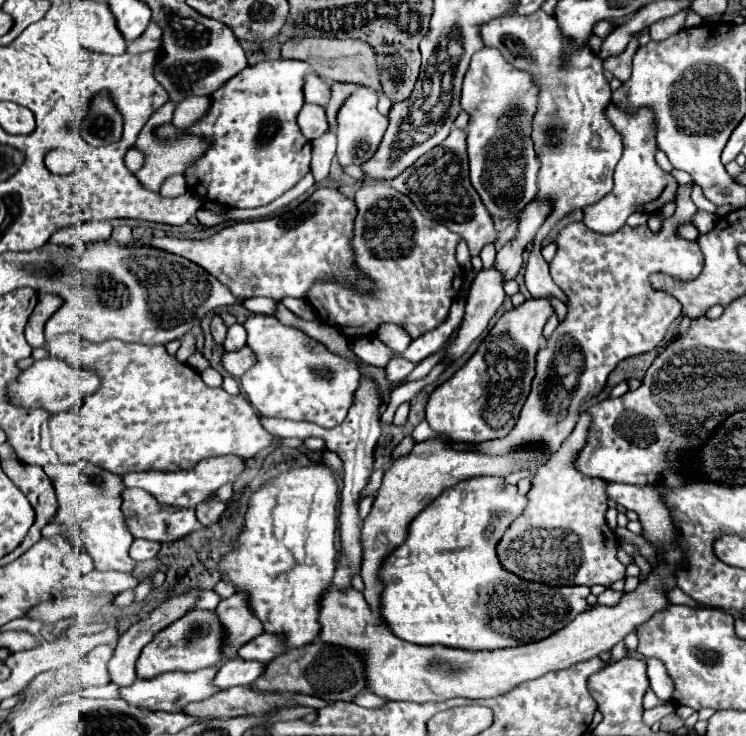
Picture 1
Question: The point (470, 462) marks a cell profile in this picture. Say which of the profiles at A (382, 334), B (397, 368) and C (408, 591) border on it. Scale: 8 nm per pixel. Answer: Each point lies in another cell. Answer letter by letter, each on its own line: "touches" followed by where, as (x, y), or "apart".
A: apart
B: apart
C: touches (416, 516)

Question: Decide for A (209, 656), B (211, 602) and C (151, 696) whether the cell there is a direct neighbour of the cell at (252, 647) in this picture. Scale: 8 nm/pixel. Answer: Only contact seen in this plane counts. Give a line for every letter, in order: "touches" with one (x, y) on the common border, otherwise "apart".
A: apart
B: apart
C: apart

